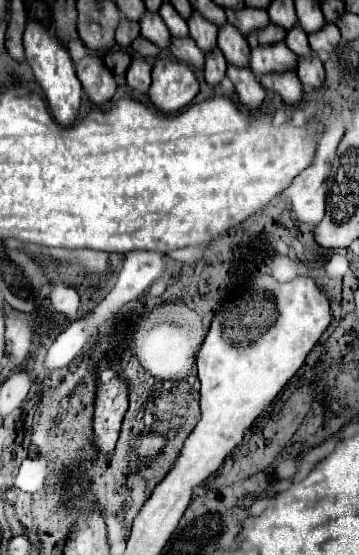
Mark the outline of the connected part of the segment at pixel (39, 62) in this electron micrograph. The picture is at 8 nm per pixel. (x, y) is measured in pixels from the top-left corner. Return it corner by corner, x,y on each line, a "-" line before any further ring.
35,21
27,23
23,43
25,43
27,63
31,65
33,75
35,75
35,79
39,81
39,85
41,85
41,89
45,93
45,99
49,103
49,109
51,109
55,121
61,127
69,127
77,119
83,89
81,89
81,83
79,83
77,75
75,75
75,67
73,67
73,61
71,61
67,49
57,41
57,37
49,29
45,29
43,25
39,25

